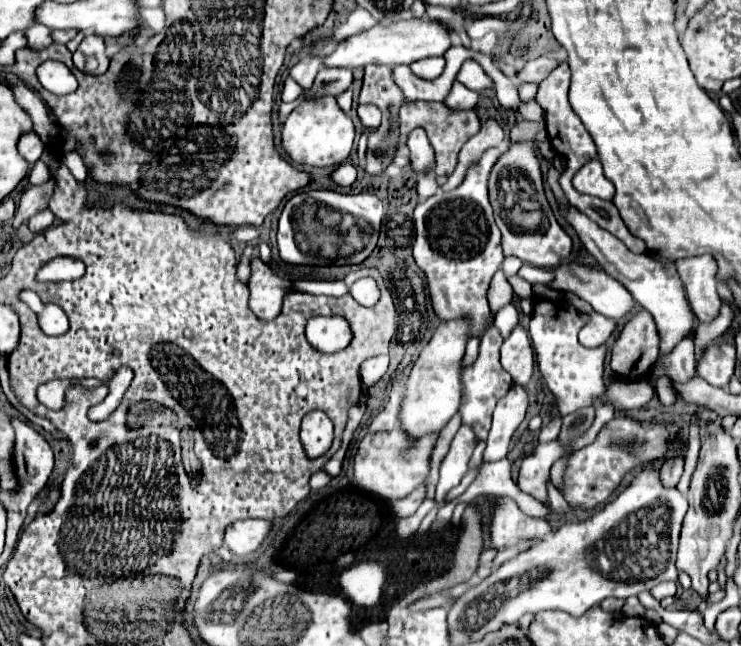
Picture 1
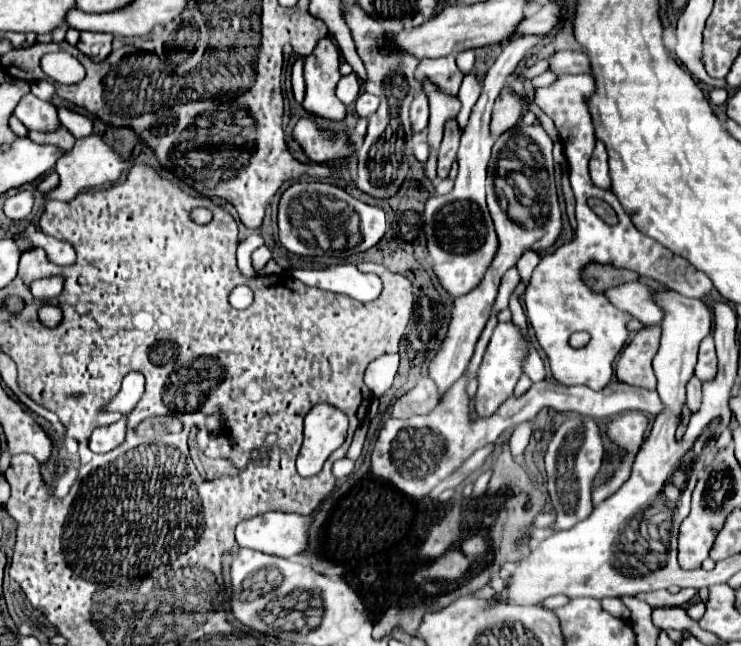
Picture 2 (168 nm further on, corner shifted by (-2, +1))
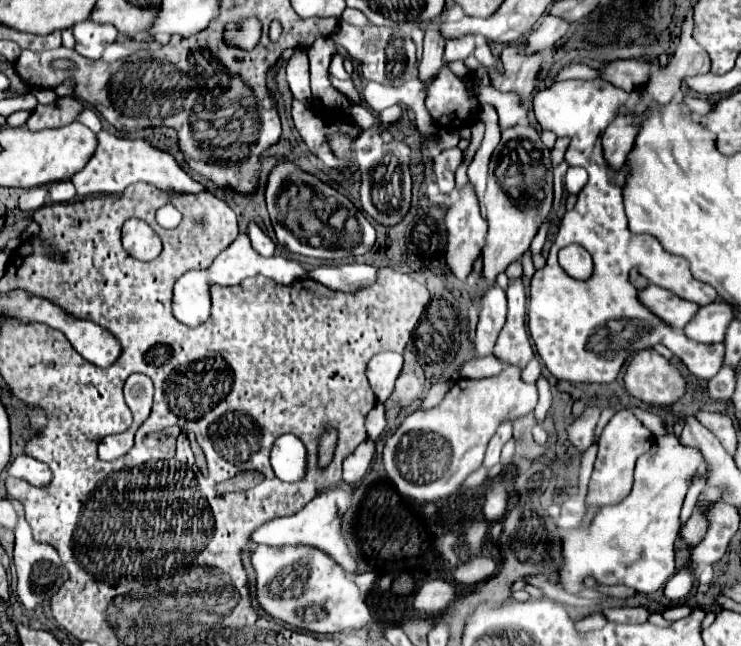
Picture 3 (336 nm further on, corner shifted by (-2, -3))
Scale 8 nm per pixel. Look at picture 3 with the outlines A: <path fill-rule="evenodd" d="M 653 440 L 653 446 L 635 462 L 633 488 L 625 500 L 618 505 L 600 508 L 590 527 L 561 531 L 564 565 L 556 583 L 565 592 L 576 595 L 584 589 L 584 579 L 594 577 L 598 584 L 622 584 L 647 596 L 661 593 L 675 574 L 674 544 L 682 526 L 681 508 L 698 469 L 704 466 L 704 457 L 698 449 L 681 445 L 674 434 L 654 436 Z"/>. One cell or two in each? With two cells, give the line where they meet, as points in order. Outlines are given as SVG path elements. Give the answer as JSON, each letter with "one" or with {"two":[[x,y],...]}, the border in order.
{"A":"one"}

